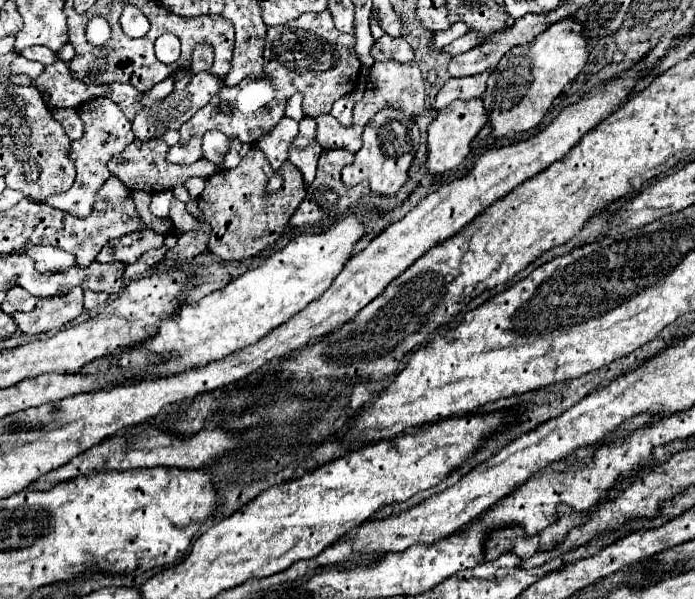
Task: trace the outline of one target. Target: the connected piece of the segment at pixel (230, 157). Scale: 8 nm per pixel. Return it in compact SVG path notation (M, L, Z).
M231 141L231 151L227 153L223 167L225 167L225 169L235 169L235 165L243 159L243 155L247 155L249 147L251 147L251 145L243 145L243 143L239 143L239 141Z

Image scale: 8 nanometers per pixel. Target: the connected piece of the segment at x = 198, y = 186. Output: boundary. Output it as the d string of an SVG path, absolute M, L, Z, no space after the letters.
M191 177L189 181L183 183L183 187L189 191L189 197L191 197L191 199L197 199L197 197L203 193L205 179L201 179L201 177Z

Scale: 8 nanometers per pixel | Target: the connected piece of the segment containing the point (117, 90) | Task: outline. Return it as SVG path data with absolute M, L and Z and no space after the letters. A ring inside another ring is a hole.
M111 83L111 93L109 99L113 99L117 105L121 107L131 107L137 101L141 101L143 93L139 93L135 87L131 85L121 85L121 83Z

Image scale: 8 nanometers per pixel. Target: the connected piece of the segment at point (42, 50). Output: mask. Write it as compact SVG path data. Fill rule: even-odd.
M27 47L27 49L19 51L19 55L23 55L25 59L31 59L31 61L39 61L43 65L55 63L55 53L47 47Z

